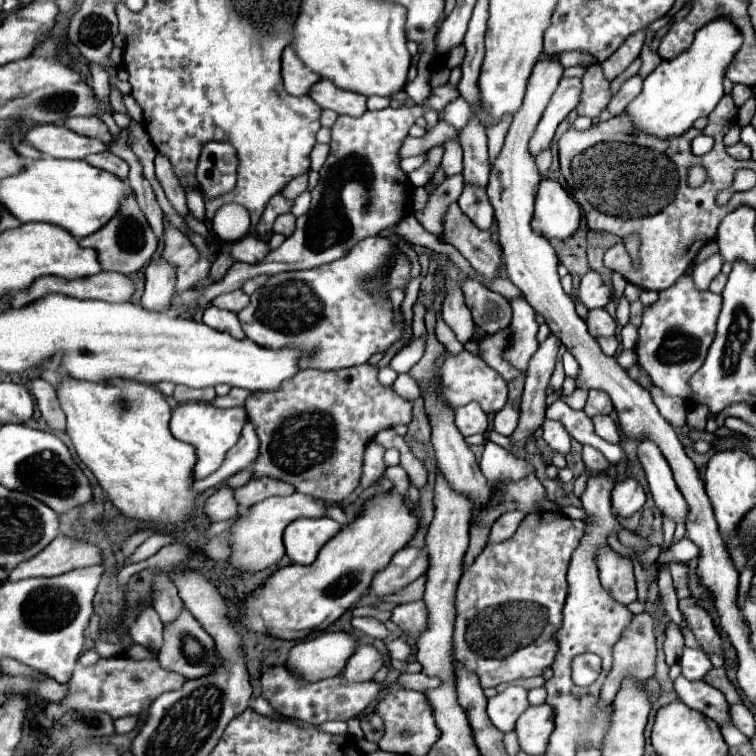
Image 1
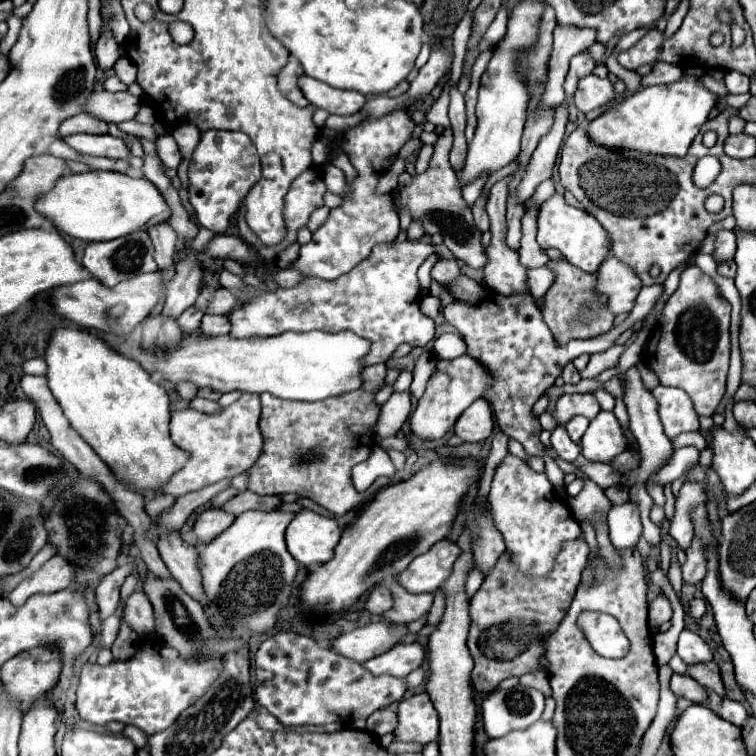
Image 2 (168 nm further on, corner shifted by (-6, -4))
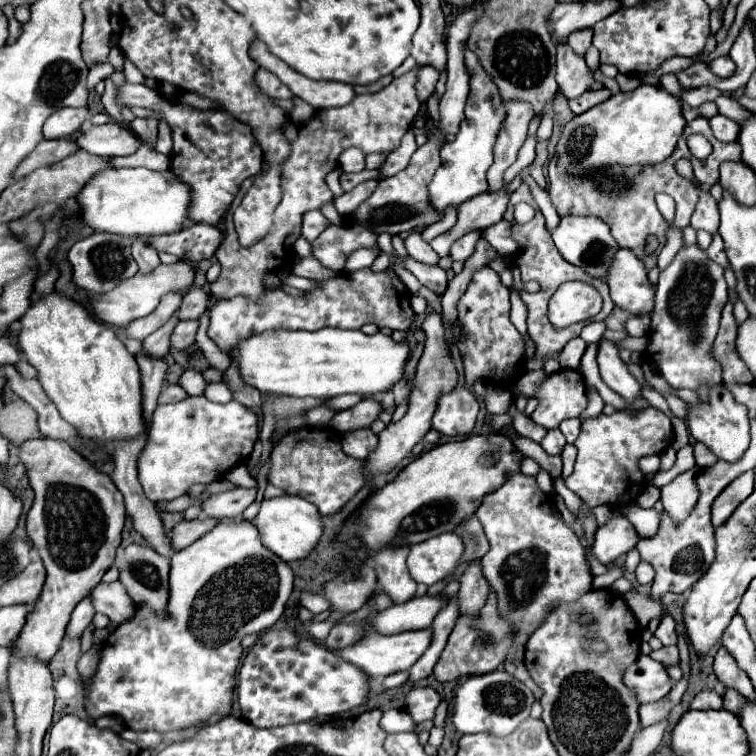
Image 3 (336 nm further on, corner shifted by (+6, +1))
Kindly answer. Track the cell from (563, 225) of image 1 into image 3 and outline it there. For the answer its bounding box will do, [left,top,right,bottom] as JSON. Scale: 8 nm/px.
[552,215,620,279]

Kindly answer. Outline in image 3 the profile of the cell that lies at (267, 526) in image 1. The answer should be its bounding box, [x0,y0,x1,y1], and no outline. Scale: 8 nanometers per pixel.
[84,521,292,733]

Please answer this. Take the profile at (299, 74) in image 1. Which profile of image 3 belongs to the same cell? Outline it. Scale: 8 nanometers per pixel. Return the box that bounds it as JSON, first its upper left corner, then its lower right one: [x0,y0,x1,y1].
[254,69,292,99]

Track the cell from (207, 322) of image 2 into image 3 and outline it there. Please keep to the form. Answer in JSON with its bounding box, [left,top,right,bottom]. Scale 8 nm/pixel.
[170,321,198,351]

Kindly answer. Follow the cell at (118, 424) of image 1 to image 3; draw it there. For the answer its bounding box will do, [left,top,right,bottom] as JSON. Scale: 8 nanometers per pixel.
[18,291,144,443]

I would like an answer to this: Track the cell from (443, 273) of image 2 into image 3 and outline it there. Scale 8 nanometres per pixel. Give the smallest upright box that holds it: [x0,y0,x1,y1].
[404,231,440,265]

